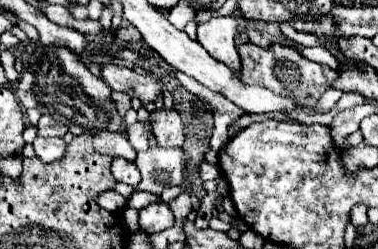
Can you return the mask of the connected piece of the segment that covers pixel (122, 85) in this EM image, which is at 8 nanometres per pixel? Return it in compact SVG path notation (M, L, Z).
M101 64L101 78L111 90L125 92L131 98L139 98L145 104L153 102L163 92L151 76L137 74L135 70L117 64Z

